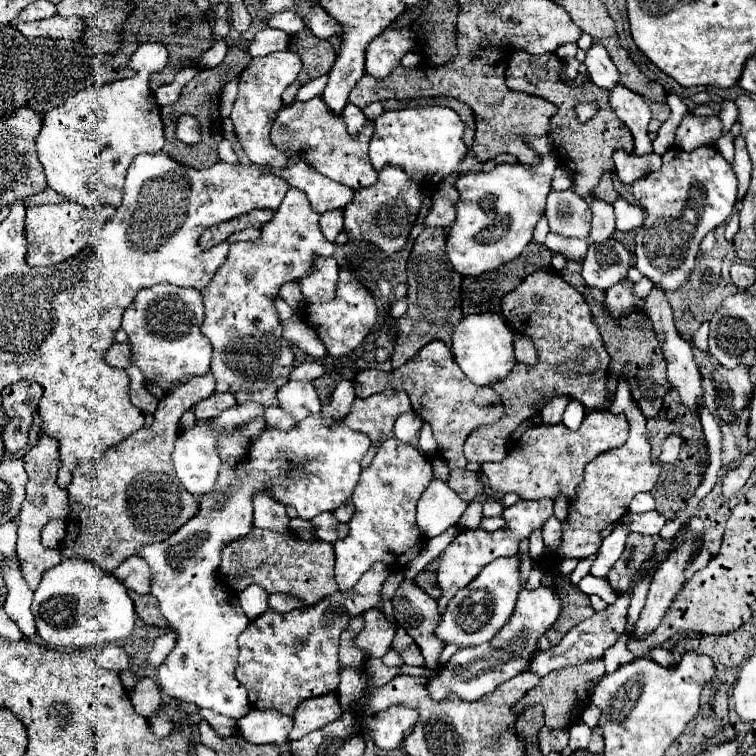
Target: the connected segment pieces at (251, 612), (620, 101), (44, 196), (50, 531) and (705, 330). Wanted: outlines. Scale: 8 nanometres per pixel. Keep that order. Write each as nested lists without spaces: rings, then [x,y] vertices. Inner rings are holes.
[[[247,586],[241,594],[239,594],[239,602],[243,612],[255,620],[257,616],[261,616],[267,610],[267,592],[261,586]]]
[[[617,84],[613,92],[609,92],[609,104],[617,112],[617,118],[621,118],[631,130],[635,138],[635,152],[649,154],[651,152],[651,140],[647,134],[647,124],[651,120],[649,104],[639,94],[627,90],[621,84]]]
[[[45,188],[43,192],[25,198],[23,204],[25,204],[25,206],[41,206],[41,204],[59,204],[59,202],[63,202],[63,200],[65,200],[65,198],[57,196],[57,194],[53,192],[53,188]]]
[[[53,519],[41,530],[41,542],[46,548],[57,549],[66,535],[67,521]]]
[[[703,322],[701,328],[697,330],[695,338],[693,338],[693,344],[701,350],[707,350],[707,336],[709,336],[709,322]]]

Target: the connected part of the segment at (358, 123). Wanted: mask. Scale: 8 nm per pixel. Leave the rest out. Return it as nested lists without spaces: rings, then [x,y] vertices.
[[[347,104],[345,110],[343,110],[343,120],[345,120],[345,126],[347,126],[347,132],[351,136],[357,136],[363,128],[363,124],[367,124],[367,116],[363,114],[363,110],[355,104]]]

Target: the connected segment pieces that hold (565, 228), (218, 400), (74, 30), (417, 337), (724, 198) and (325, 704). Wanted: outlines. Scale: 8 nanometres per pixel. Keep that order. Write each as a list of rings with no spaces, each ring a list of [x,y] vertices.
[[[551,190],[547,196],[545,216],[549,220],[549,230],[557,236],[585,240],[591,232],[591,208],[585,198],[571,190]]]
[[[211,394],[209,398],[205,398],[205,400],[201,400],[201,402],[197,402],[197,404],[193,406],[195,418],[197,418],[199,422],[201,422],[201,420],[207,420],[207,418],[217,416],[219,412],[231,408],[233,404],[237,404],[237,400],[235,400],[233,394]]]
[[[53,16],[53,18],[45,18],[45,20],[35,20],[35,22],[21,22],[21,24],[17,24],[17,30],[29,38],[39,36],[39,38],[77,40],[83,36],[85,22],[83,22],[83,18]]]
[[[425,228],[419,238],[413,244],[413,250],[409,254],[409,292],[407,292],[407,304],[409,310],[405,316],[395,320],[397,336],[395,336],[395,350],[391,356],[391,366],[399,368],[409,358],[413,358],[419,348],[423,348],[431,340],[443,340],[447,346],[451,346],[451,334],[453,328],[461,322],[461,274],[455,274],[455,268],[449,264],[447,252],[445,252],[445,230],[443,228]]]
[[[701,146],[693,152],[675,152],[675,148],[669,148],[663,154],[663,166],[657,172],[649,172],[649,176],[637,180],[637,184],[633,184],[633,194],[647,212],[647,218],[641,226],[643,234],[637,236],[635,266],[655,286],[663,288],[665,292],[677,292],[683,288],[683,284],[687,284],[695,268],[695,258],[703,236],[715,230],[733,212],[733,206],[737,202],[737,176],[733,172],[733,166],[713,146]]]
[[[329,692],[325,696],[309,698],[309,700],[299,704],[299,708],[293,716],[295,726],[289,734],[289,740],[299,740],[313,730],[321,730],[329,722],[337,720],[341,714],[343,714],[343,710],[341,710],[341,704],[337,700],[337,692]]]

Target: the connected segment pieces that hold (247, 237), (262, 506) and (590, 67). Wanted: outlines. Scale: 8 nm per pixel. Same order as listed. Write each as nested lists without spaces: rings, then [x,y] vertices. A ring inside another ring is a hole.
[[[247,228],[247,230],[243,230],[243,232],[235,232],[235,234],[231,234],[227,239],[227,242],[231,244],[239,241],[255,241],[257,236],[259,236],[259,228]]]
[[[257,492],[253,496],[253,510],[253,524],[257,524],[257,528],[289,528],[289,516],[285,512],[285,506],[277,504],[277,498],[273,498],[271,492]]]
[[[591,44],[585,54],[585,66],[589,72],[589,80],[601,88],[611,90],[619,80],[617,68],[601,44]]]

